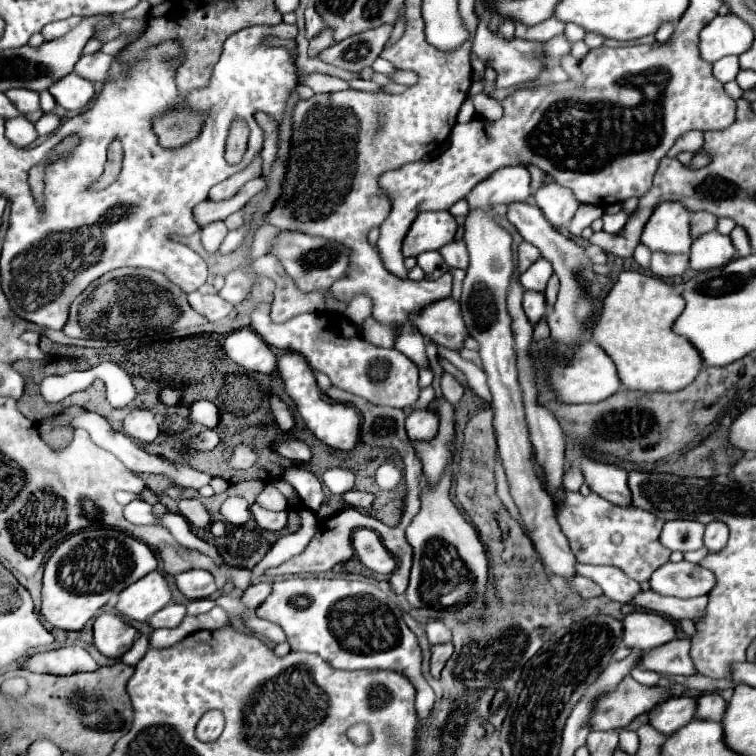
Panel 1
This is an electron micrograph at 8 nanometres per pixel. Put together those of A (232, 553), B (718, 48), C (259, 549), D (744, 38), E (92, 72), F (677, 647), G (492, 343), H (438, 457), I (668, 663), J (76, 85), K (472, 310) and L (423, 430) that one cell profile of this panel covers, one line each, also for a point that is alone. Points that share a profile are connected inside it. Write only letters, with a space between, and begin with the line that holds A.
A C
B D
E
F I
G K
H
J
L

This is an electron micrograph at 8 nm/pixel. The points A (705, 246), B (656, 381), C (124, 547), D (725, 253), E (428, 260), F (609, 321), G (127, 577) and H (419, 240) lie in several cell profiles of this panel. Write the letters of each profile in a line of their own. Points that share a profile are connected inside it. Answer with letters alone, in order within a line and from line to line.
A D
B F
C G
E
H

